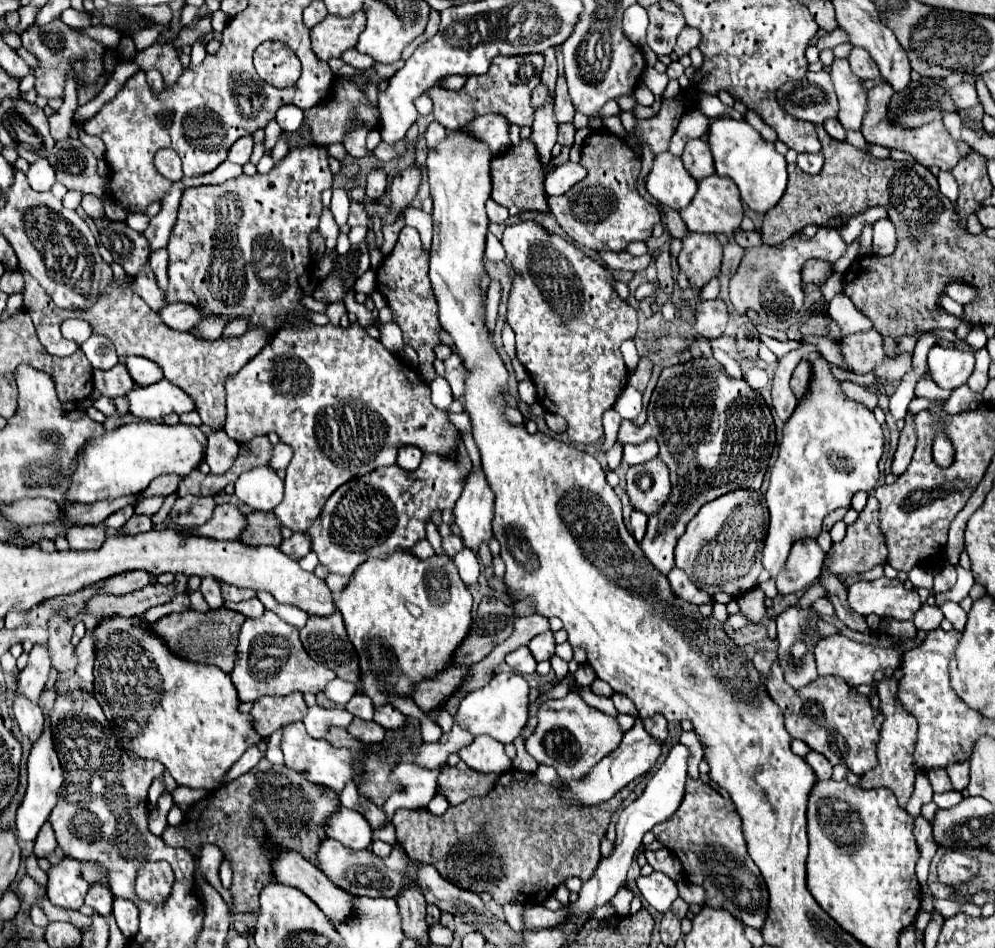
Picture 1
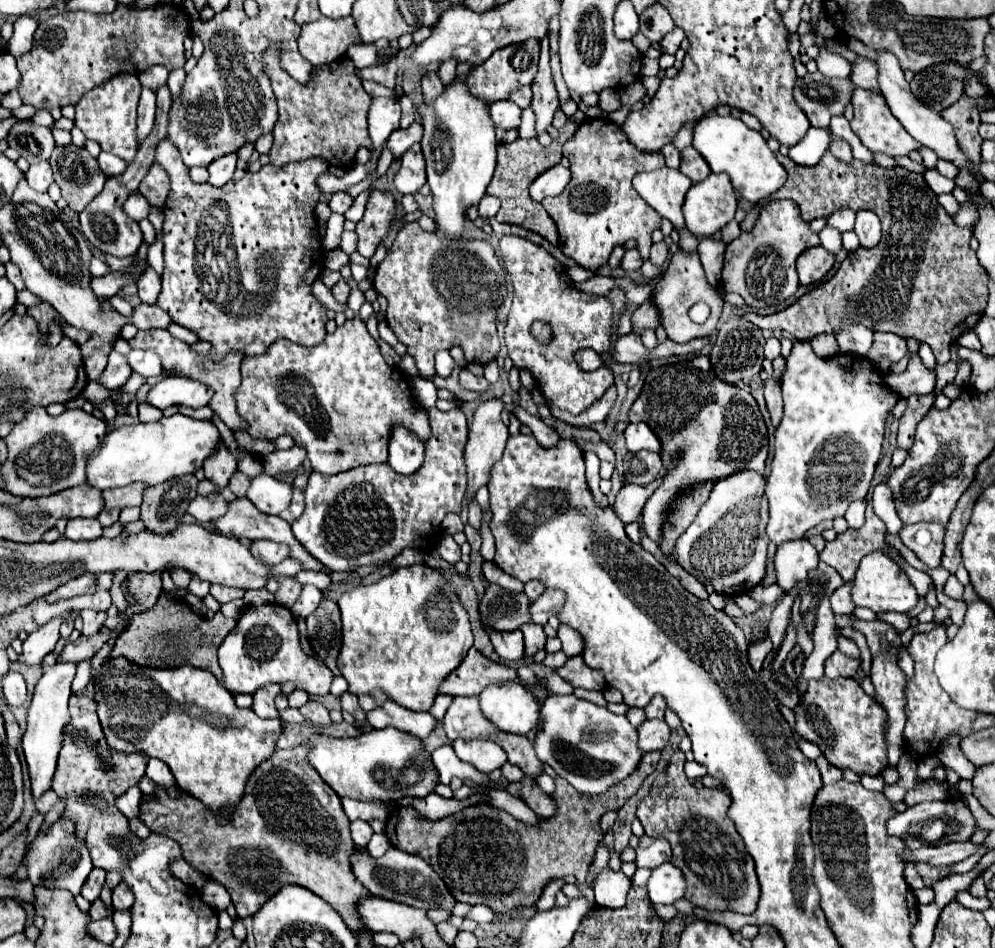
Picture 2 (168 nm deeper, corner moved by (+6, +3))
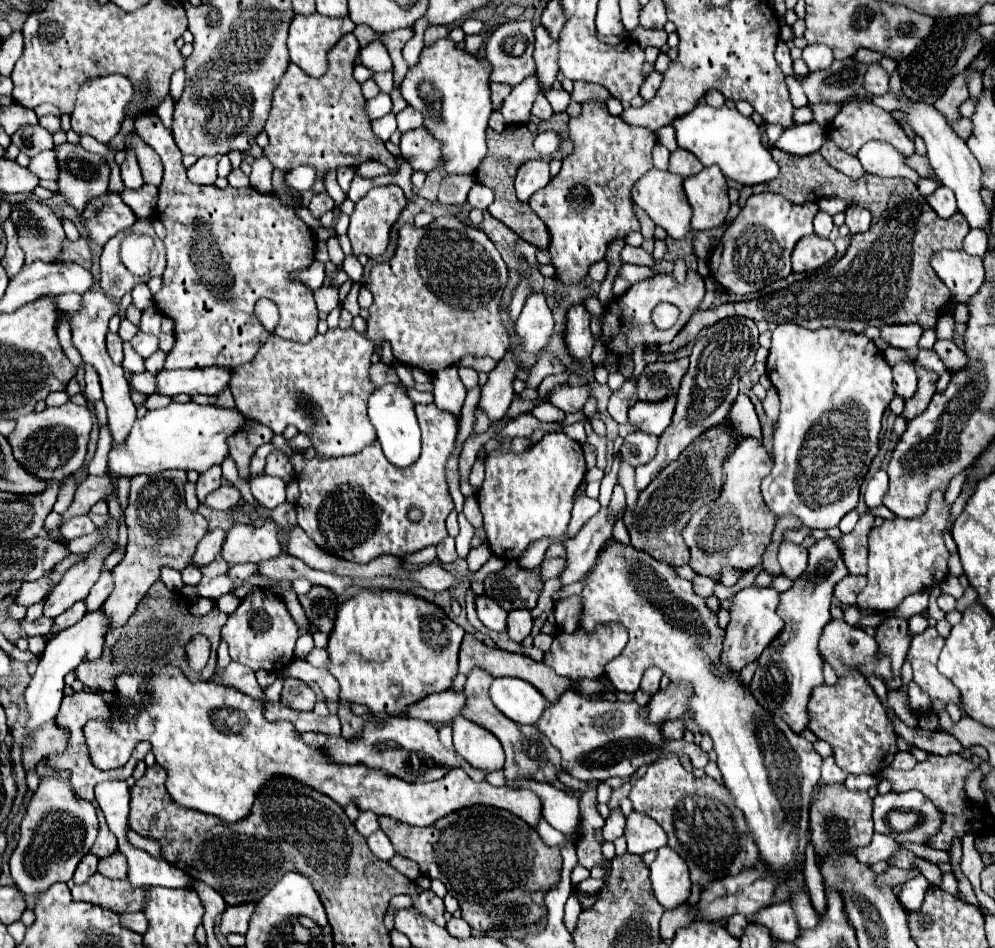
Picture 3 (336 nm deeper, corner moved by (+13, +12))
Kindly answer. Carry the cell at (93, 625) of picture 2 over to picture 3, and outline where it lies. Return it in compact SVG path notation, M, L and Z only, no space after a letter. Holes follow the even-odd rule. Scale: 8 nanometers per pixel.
M103 572L99 576L99 580L95 582L95 586L91 588L89 596L85 598L85 604L87 604L87 612L95 612L101 608L101 604L107 600L107 596L111 594L113 590L113 580L111 580L111 572Z

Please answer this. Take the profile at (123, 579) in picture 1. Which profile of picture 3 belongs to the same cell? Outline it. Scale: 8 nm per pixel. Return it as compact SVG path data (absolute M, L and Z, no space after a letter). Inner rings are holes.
M51 572L49 576L43 576L41 580L25 582L21 586L21 592L17 592L15 602L23 604L23 606L31 606L35 602L41 602L47 596L49 588L55 588L61 580L63 580L63 574L61 572Z

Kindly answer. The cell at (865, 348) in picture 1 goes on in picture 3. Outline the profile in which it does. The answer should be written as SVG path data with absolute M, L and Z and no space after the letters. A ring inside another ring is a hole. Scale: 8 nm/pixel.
M907 324L907 326L881 326L881 338L889 342L893 348L915 348L919 338L921 338L923 328L917 328L917 324Z

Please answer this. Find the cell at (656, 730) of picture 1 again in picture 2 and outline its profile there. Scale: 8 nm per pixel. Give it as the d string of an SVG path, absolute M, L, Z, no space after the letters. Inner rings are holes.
M660 695L652 697L652 701L644 707L644 711L646 711L648 719L664 719L664 711L666 711L664 697L660 697Z

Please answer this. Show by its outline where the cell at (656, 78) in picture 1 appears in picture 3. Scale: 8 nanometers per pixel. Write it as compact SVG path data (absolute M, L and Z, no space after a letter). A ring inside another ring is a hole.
M657 70L651 72L651 74L645 78L645 82L643 82L641 90L639 90L639 94L643 96L643 100L651 100L651 98L655 96L661 80L663 80L663 76L661 76L661 72L657 72Z

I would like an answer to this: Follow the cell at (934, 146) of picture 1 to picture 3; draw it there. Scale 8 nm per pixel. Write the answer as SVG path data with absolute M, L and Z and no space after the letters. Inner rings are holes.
M851 100L851 102L845 102L843 108L839 110L839 114L833 118L833 122L829 124L827 128L829 132L829 138L839 146L843 148L845 152L849 154L857 154L857 150L865 144L865 142L871 142L871 140L879 140L879 142L887 142L891 146L895 146L899 152L903 152L905 156L911 156L915 152L915 146L913 142L907 138L907 134L903 132L903 128L899 126L899 122L891 116L891 112L875 106L873 102L857 102L857 100Z

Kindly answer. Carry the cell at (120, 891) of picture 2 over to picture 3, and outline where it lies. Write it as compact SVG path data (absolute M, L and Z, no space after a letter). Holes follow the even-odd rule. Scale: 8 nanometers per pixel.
M115 852L109 858L99 860L99 874L107 878L127 878L127 862L121 852Z

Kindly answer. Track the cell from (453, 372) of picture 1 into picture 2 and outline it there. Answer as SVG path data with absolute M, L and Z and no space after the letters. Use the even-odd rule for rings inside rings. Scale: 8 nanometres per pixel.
M462 369L460 371L460 385L468 391L474 391L474 393L484 393L488 389L488 381L484 377L476 377L472 375L468 369Z

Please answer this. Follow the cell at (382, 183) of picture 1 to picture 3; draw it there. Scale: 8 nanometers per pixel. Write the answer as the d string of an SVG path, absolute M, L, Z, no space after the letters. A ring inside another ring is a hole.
M377 186L371 188L367 192L367 196L363 196L357 204L355 204L355 212L351 214L351 224L349 224L349 240L353 246L353 254L365 254L369 258L377 258L385 252L387 244L389 244L389 230L393 226L393 222L399 218L401 210L405 208L407 200L405 194L399 186Z

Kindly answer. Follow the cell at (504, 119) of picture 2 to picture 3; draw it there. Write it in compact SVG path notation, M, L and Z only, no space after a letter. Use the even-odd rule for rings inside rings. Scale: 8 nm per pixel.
M533 76L517 84L499 108L505 122L507 124L527 124L527 116L531 112L531 106L539 90L541 88L537 88L537 80L533 80Z

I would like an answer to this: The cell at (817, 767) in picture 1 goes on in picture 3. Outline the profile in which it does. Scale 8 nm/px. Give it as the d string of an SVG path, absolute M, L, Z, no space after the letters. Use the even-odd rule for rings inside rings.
M829 756L829 758L823 758L823 764L821 764L821 780L825 784L833 784L833 782L845 782L847 778L847 772L837 768L835 760Z

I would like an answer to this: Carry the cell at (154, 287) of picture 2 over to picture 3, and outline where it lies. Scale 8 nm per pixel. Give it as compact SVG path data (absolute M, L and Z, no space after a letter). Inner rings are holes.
M137 284L133 288L133 304L139 308L139 310L145 310L147 306L153 304L153 296L151 296L151 290L147 284Z

